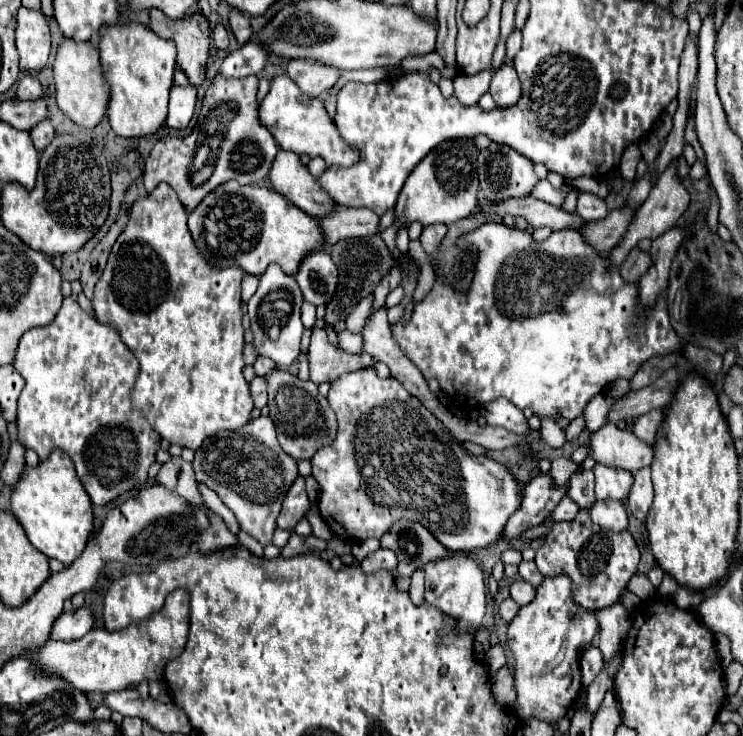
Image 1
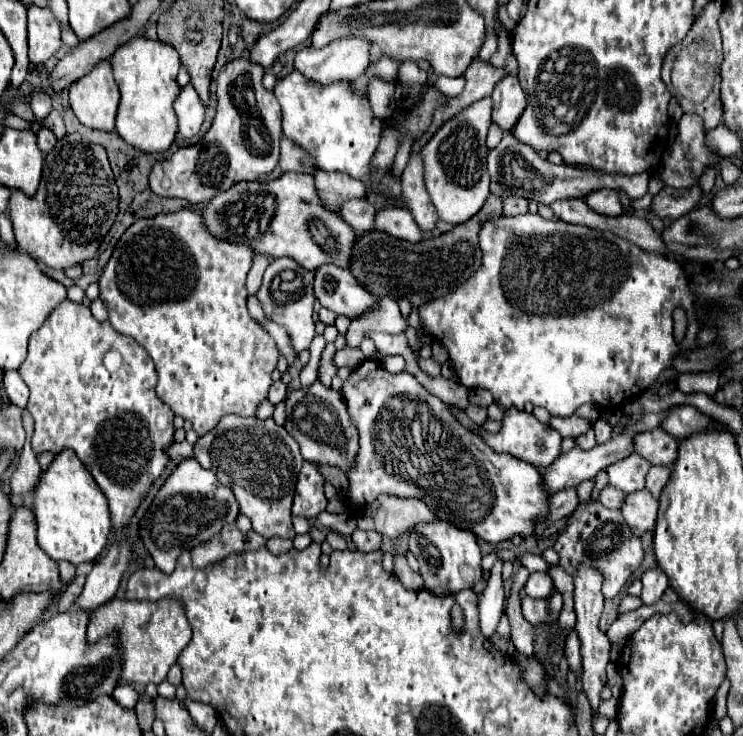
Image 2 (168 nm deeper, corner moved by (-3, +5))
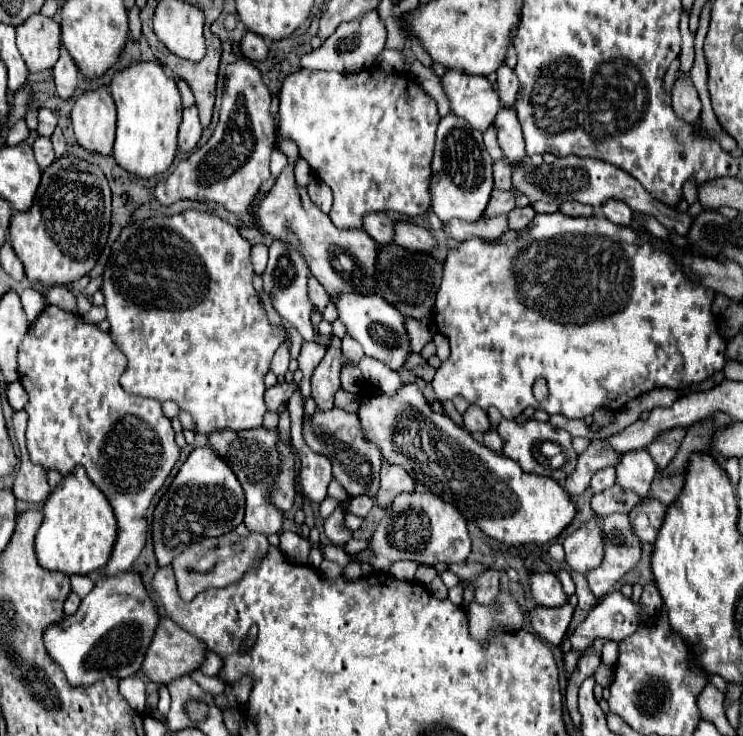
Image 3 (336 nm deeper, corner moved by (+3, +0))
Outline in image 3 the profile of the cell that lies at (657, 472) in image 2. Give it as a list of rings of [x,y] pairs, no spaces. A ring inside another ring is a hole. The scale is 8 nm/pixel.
[[[673,475],[673,477],[667,477],[667,479],[655,479],[653,485],[651,485],[651,495],[657,497],[661,503],[665,505],[671,505],[677,495],[681,493],[685,485],[685,475]]]

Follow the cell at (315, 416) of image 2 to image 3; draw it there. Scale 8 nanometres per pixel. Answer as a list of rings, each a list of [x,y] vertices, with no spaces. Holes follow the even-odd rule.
[[[331,409],[325,413],[315,413],[313,419],[303,421],[303,437],[305,443],[313,451],[329,453],[329,459],[333,461],[333,477],[345,487],[345,491],[353,497],[367,495],[375,499],[379,491],[379,467],[381,467],[381,449],[377,445],[369,443],[365,435],[361,433],[361,421],[359,415],[347,413],[343,409]]]

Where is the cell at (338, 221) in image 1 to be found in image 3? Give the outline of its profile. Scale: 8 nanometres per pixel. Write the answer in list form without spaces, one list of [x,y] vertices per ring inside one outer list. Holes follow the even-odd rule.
[[[397,223],[397,235],[395,243],[401,249],[407,251],[417,251],[417,253],[433,253],[437,247],[435,235],[427,227],[419,227],[415,223]]]

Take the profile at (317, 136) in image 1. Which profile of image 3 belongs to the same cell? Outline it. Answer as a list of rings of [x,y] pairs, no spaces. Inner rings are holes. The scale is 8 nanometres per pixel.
[[[371,65],[369,69],[363,69],[359,73],[337,73],[337,71],[309,71],[301,69],[293,75],[289,75],[283,81],[281,93],[279,93],[279,135],[291,137],[297,147],[301,157],[309,163],[311,171],[319,181],[331,187],[333,191],[333,205],[329,211],[329,217],[335,227],[339,229],[363,229],[363,217],[367,213],[379,213],[379,211],[393,211],[405,217],[417,217],[423,215],[431,209],[431,159],[433,159],[433,145],[435,145],[435,131],[439,125],[439,113],[437,113],[437,103],[421,89],[421,85],[409,75],[409,73],[385,73],[379,65]]]

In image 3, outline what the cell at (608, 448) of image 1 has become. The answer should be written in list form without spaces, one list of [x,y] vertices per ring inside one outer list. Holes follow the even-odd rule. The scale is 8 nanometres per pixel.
[[[673,429],[673,433],[663,433],[659,441],[653,441],[653,445],[647,447],[659,469],[665,469],[671,463],[683,437],[685,437],[685,429]]]

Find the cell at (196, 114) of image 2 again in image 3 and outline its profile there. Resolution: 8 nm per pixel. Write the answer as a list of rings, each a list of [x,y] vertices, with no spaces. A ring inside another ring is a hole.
[[[187,107],[183,109],[183,121],[179,127],[179,151],[189,153],[195,149],[197,141],[201,139],[201,123],[199,123],[199,111],[197,107]]]

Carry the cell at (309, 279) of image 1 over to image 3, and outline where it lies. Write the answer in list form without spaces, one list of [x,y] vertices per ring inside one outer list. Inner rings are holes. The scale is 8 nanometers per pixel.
[[[345,293],[345,297],[333,299],[333,303],[339,309],[339,319],[345,323],[347,333],[363,345],[365,355],[383,361],[389,369],[395,371],[403,369],[411,353],[411,343],[405,331],[405,317],[397,313],[397,309],[391,303],[387,303],[379,295],[357,295],[357,293]]]

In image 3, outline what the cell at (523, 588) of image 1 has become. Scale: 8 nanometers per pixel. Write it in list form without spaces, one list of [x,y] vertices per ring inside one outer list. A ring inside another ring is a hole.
[[[533,573],[531,575],[533,599],[543,607],[559,607],[567,603],[567,595],[555,573]]]

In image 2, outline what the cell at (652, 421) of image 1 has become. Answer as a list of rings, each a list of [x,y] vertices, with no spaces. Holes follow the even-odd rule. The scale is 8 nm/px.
[[[671,406],[667,410],[665,420],[659,424],[659,428],[663,428],[667,434],[675,436],[677,440],[691,436],[693,432],[699,432],[703,428],[707,428],[707,424],[713,418],[701,414],[697,408],[693,406]]]

